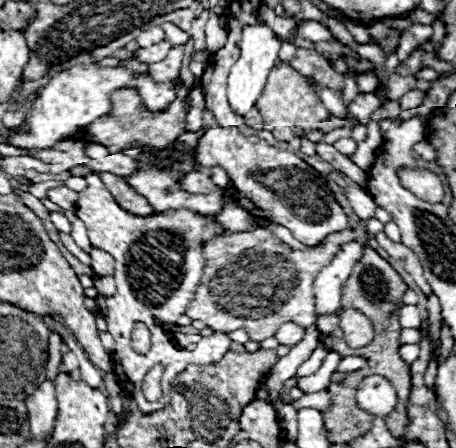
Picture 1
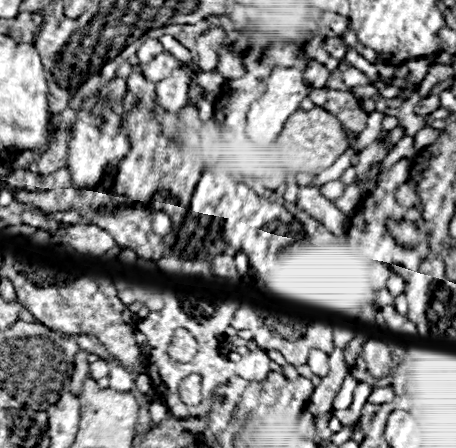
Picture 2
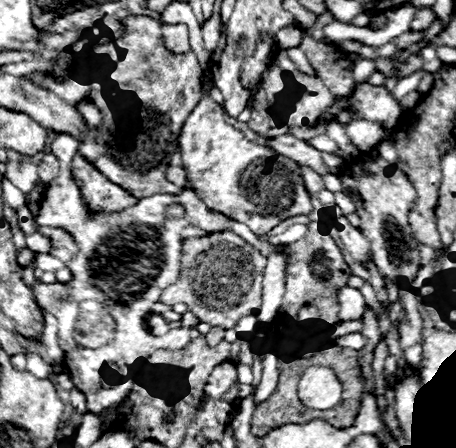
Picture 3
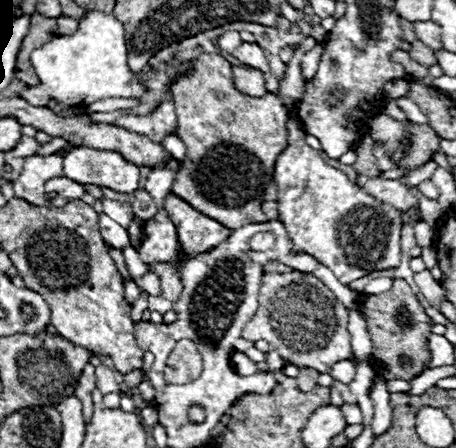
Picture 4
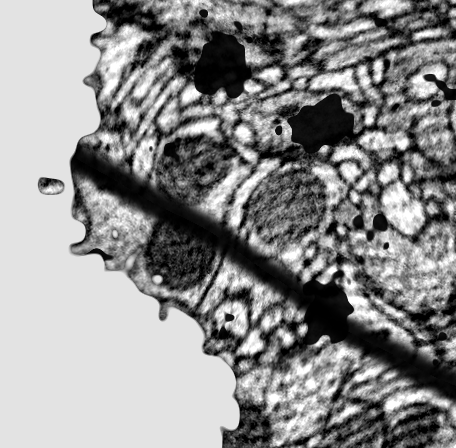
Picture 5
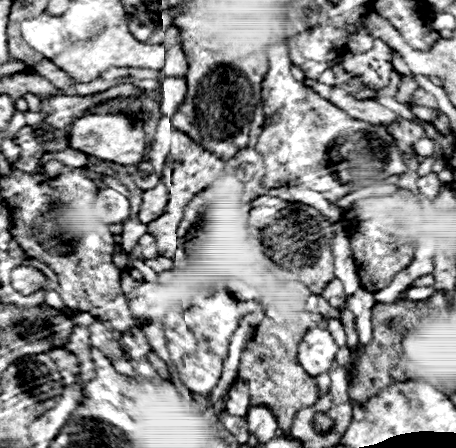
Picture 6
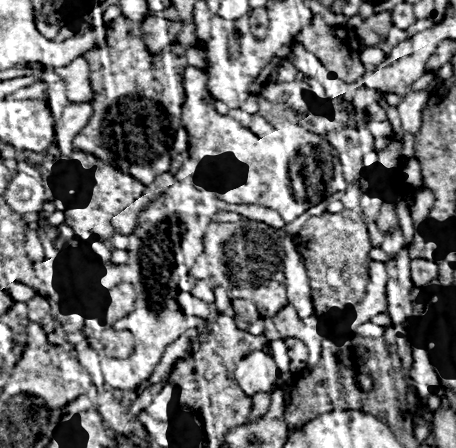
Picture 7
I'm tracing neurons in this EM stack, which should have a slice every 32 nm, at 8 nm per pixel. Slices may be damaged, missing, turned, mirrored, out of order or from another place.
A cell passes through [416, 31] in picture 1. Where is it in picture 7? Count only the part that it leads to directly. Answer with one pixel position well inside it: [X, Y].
[424, 10]

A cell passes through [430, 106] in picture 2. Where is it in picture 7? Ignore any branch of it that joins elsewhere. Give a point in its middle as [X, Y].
[446, 50]

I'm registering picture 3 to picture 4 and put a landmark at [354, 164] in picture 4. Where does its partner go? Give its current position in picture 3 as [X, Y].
[250, 121]

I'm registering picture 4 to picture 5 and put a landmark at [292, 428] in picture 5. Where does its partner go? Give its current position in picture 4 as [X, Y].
[68, 312]

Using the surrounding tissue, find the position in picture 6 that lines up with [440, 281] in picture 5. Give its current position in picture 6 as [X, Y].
[270, 392]

